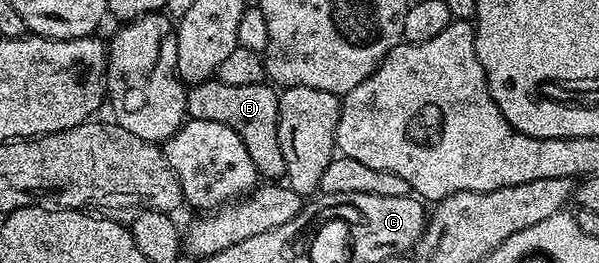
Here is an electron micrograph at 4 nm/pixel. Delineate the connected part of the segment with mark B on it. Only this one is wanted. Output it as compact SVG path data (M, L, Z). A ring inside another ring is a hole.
M217 77L195 83L186 92L186 113L189 118L200 121L220 121L228 125L244 141L244 149L248 149L248 157L252 157L252 165L256 165L259 176L266 181L278 181L286 174L284 169L284 153L280 153L280 137L278 136L278 96L279 92L266 83L256 85L224 85Z

